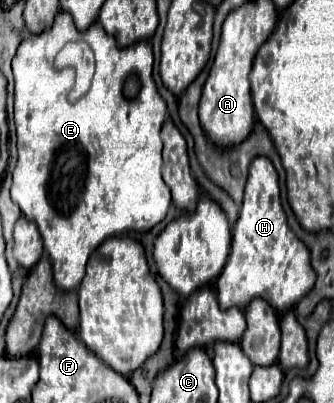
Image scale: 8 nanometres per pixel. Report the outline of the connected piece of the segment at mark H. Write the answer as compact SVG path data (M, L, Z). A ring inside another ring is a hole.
M258 156L250 164L240 218L232 230L230 256L216 280L218 302L224 310L230 306L244 310L252 298L264 298L278 312L286 312L314 288L314 282L316 274L312 268L310 250L288 226L280 202L278 172L266 156Z

